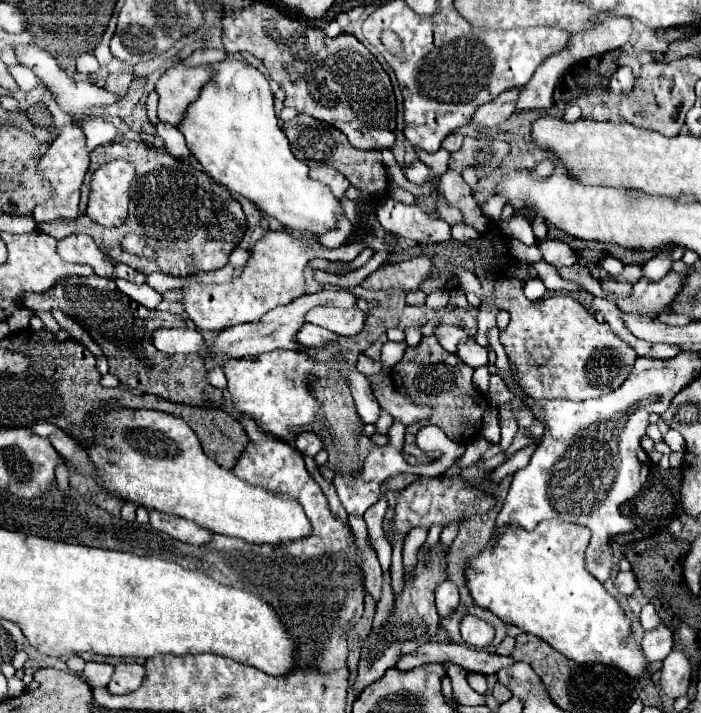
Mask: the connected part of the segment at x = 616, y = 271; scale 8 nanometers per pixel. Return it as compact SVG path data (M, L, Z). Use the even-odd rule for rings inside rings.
M604 257L602 261L600 261L600 267L608 273L608 275L620 275L620 271L624 269L624 265L622 265L622 261L618 261L618 259L614 259L614 257Z

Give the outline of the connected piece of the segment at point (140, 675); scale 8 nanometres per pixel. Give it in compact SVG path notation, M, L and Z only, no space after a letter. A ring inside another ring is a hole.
M118 663L116 671L108 683L110 693L124 695L136 691L144 681L144 667L138 663Z

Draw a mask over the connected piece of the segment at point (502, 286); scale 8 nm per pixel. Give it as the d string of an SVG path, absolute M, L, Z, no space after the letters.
M498 279L496 303L512 315L508 327L500 331L500 343L518 371L518 385L532 399L586 401L600 397L618 389L638 359L636 351L608 323L598 323L582 303L568 295L528 301L518 279Z

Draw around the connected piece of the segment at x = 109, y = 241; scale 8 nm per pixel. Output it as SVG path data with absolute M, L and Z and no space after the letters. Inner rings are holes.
M136 141L96 147L90 153L90 159L92 171L116 159L128 159L130 163L134 163L136 183L132 183L128 219L120 227L108 229L88 219L88 215L84 215L86 205L80 205L80 215L76 219L54 219L50 223L38 223L40 231L52 235L54 239L62 239L68 233L76 231L88 233L106 257L118 259L120 263L142 271L144 275L150 275L158 269L174 277L186 277L194 271L216 271L228 263L232 249L246 233L246 215L226 187L212 183L212 179L192 163L174 159L162 149L154 149ZM132 231L144 235L144 239L148 239L148 243L156 247L156 259L140 259L136 255L128 255L128 251L120 247L120 239L124 239L124 235Z

